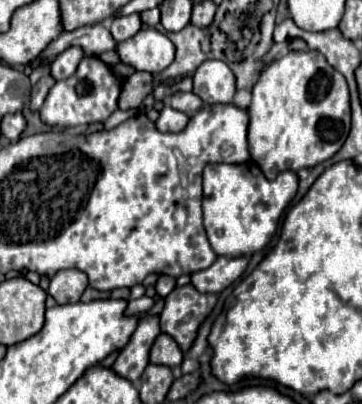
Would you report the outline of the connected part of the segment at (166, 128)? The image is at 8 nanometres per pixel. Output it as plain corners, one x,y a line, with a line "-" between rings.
165,104
163,110
159,112
155,126
159,132
181,132
187,126
187,120
189,120
189,116
185,112
173,110
171,106

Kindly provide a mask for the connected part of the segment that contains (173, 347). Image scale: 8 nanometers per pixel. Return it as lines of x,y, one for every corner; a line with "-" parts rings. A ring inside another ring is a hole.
159,334
151,348
151,362
163,366
179,366
183,360
183,352
177,342
169,334

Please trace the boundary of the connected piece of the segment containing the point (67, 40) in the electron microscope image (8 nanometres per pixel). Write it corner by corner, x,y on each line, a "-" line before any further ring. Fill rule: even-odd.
93,24
93,26
83,26
71,32
61,32
57,40
53,40
37,58
33,64
41,66
51,66
53,60
67,48
71,46
81,46
87,56
95,56
99,52
107,52
115,48
115,40
111,32
103,24

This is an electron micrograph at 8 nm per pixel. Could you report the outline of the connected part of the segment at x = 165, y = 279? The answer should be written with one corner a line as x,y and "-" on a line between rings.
159,276
157,284
155,284
155,290
157,290
159,296
165,298
173,288
175,288
175,278
173,276

